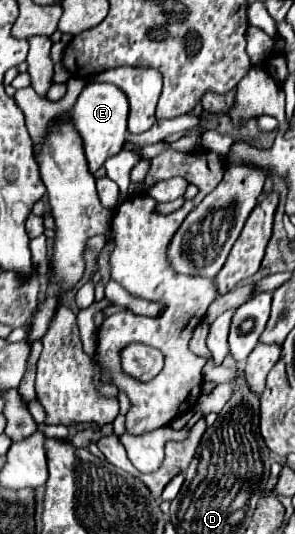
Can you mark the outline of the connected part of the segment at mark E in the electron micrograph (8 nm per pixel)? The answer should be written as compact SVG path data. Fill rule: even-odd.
M89 82L79 94L71 110L71 122L83 140L83 150L85 150L85 158L89 162L91 174L95 174L105 164L107 158L121 152L125 134L127 134L127 114L129 114L129 102L125 94L113 84Z

